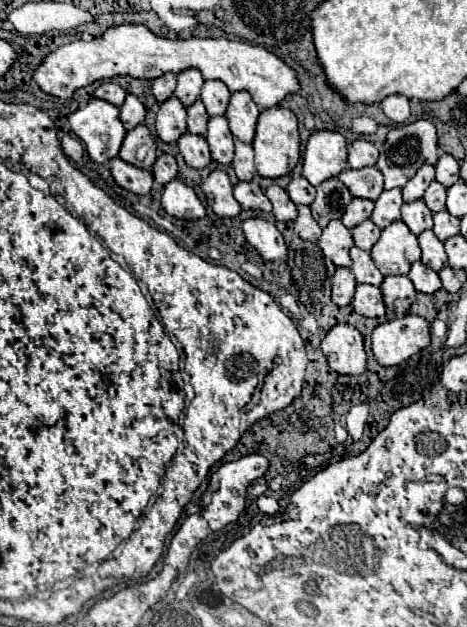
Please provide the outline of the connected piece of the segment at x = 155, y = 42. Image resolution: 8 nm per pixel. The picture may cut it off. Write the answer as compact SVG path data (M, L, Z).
M119 25L107 29L101 37L79 39L57 47L33 73L33 81L47 95L69 99L77 89L87 87L99 79L115 75L129 75L137 79L157 79L165 73L181 73L185 69L199 69L203 79L217 79L227 85L231 93L247 91L253 101L263 107L277 105L289 93L299 91L297 75L279 57L261 45L249 45L231 39L165 39L151 33L145 25Z

